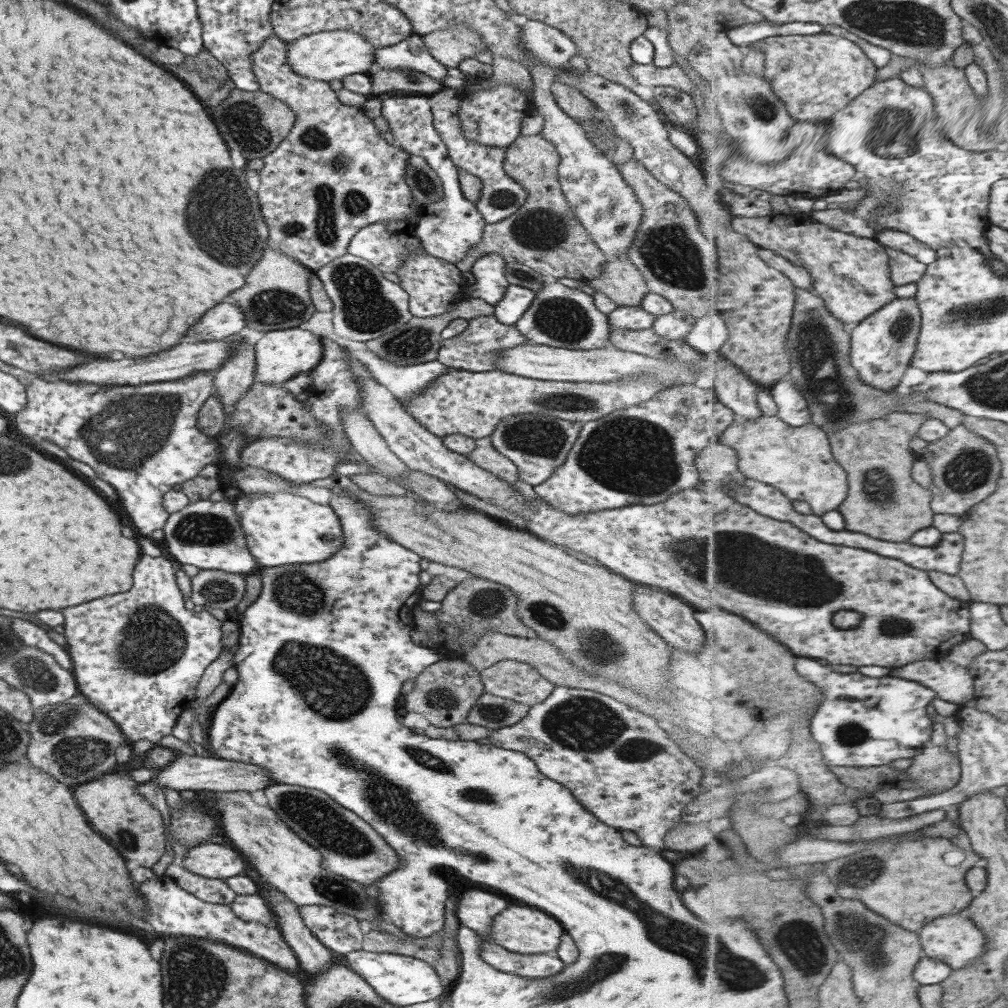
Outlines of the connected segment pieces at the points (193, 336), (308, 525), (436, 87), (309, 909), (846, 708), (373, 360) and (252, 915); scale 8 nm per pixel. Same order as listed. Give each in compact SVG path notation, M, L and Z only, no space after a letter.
M221 302L208 309L200 318L200 322L186 332L184 340L190 342L224 340L230 336L238 336L245 326L246 316L242 315L240 307L231 302Z
M289 490L241 493L232 503L246 535L248 550L262 567L322 562L344 544L339 516L330 505L317 504Z
M410 68L375 70L369 73L374 97L382 92L411 92L430 96L444 88L441 81Z
M320 905L299 907L299 912L310 932L326 948L340 954L362 949L362 931L353 916Z
M884 677L886 700L872 704L870 700L825 700L812 718L811 732L831 766L863 768L884 767L900 759L920 754L931 743L934 722L928 714L932 700L939 698L933 688L915 680Z
M350 350L350 355L361 360L372 373L372 376L382 384L396 399L410 399L428 387L431 382L451 370L438 359L418 364L392 364L382 360L371 350Z
M258 892L252 895L236 895L229 905L234 914L246 922L257 922L270 927L278 926L276 916L266 898L260 897Z

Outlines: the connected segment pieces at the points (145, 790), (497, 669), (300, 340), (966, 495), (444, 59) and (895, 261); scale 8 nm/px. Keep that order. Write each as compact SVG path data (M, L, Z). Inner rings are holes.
M179 754L179 757L173 763L162 768L156 777L152 777L148 782L141 783L137 786L137 791L150 804L154 804L162 813L162 818L168 822L171 816L167 800L164 796L165 788L170 790L193 790L195 792L208 791L211 794L218 792L230 793L238 791L248 791L249 793L255 790L262 790L270 785L273 785L275 780L269 775L266 769L252 764L240 763L235 761L226 761L216 756L202 758L202 756L188 756Z
M501 660L480 673L486 693L530 707L544 702L556 688L532 665L515 660Z
M302 328L266 332L255 344L255 380L262 384L282 386L300 373L308 373L322 360L323 342L319 336Z
M965 424L952 429L946 438L929 443L922 454L933 467L933 508L937 514L966 516L973 507L999 489L999 480L1003 476L999 448L991 440L972 432Z
M465 24L422 37L428 53L447 68L456 68L464 59L476 58L478 52L490 50L481 36Z
M895 248L888 249L891 256L892 280L896 286L906 286L908 284L920 283L927 275L928 264L920 262L918 258Z

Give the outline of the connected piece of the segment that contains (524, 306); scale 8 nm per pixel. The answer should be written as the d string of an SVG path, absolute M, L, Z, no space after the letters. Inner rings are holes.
M510 285L504 293L504 297L495 306L495 318L501 324L516 325L524 312L530 308L536 292L519 285Z

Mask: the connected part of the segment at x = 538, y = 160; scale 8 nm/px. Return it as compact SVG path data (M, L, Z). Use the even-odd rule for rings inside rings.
M540 133L520 136L507 147L504 170L527 192L526 202L508 218L494 224L486 223L482 240L458 264L462 273L471 271L480 257L493 253L504 258L505 263L528 266L545 279L569 278L589 282L602 274L608 258L577 220L564 196L557 173L561 163L562 156L557 148Z

